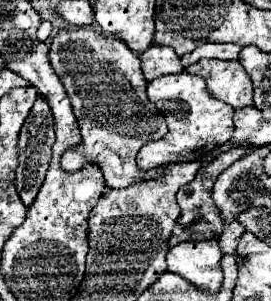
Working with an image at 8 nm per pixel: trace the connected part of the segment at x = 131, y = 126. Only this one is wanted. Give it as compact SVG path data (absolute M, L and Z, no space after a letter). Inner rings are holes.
M62 29L50 43L48 59L72 101L82 133L82 145L64 153L62 167L66 171L76 171L92 161L102 169L110 189L124 189L160 177L166 167L152 171L140 171L136 167L136 153L140 147L168 133L164 115L146 97L148 81L142 75L140 57L112 35L86 29Z

